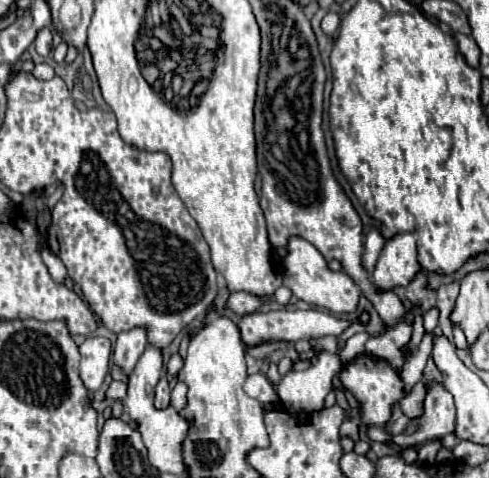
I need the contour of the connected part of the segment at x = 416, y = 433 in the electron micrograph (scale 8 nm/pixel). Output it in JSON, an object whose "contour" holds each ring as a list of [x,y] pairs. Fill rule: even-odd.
{"contour":[[[424,381],[424,387],[424,413],[420,417],[414,417],[404,433],[392,437],[392,441],[400,447],[416,447],[454,433],[456,409],[452,395],[438,381]]]}

